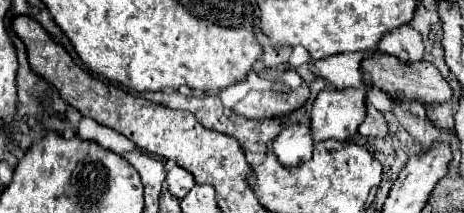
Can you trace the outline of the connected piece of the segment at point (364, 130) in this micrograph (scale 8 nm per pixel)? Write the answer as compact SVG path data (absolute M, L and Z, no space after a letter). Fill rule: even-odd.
M367 101L366 103L365 122L359 126L359 134L361 136L375 136L375 138L383 138L387 134L387 120L385 116Z

